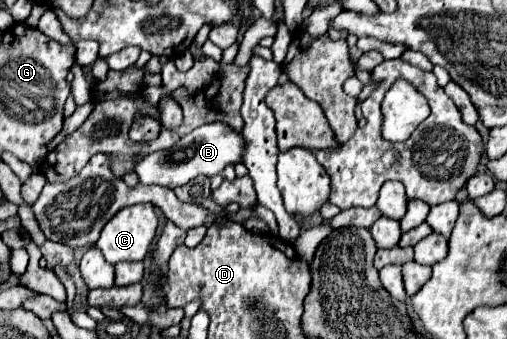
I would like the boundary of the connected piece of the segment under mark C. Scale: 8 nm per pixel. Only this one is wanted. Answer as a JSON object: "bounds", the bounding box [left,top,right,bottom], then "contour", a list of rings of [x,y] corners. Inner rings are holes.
{"bounds":[94,203,158,265],"contour":[[[152,203],[124,207],[120,213],[116,213],[110,219],[110,223],[106,223],[106,227],[102,229],[100,239],[94,243],[94,247],[98,247],[104,255],[104,259],[112,265],[122,263],[122,261],[142,261],[150,249],[150,243],[154,241],[156,227],[158,227],[158,219],[156,219]]]}

